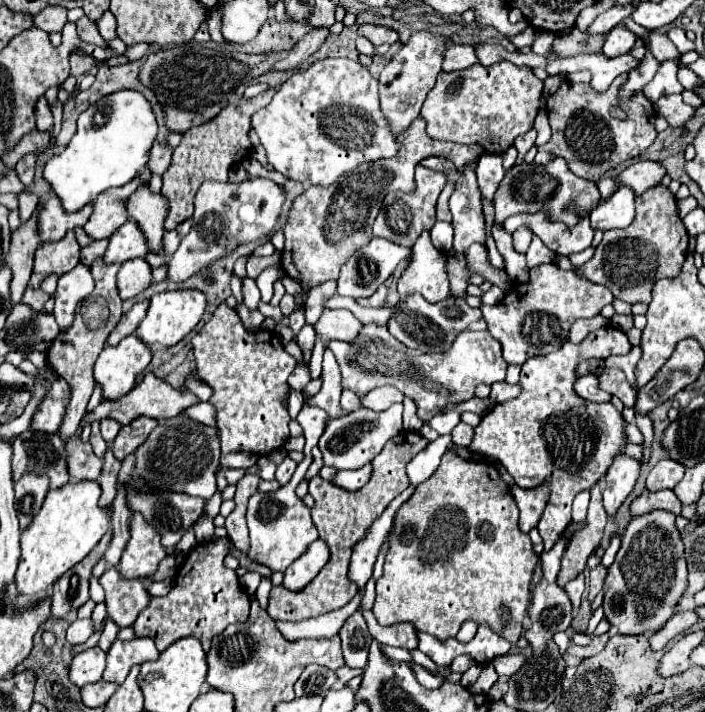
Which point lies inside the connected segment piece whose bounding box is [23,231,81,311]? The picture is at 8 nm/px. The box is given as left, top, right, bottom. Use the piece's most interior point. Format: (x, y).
(60, 257)

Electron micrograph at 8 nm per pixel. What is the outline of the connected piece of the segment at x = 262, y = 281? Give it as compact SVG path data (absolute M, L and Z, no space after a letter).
M271 265L271 267L261 271L261 275L255 279L257 287L261 291L261 301L271 301L271 297L273 297L273 283L279 281L279 279L281 279L281 275L279 275L279 267L277 265Z

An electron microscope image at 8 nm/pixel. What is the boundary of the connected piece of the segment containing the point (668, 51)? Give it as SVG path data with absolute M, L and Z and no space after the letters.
M649 32L649 49L658 61L665 61L669 59L680 59L681 53L669 40L666 35L655 32Z

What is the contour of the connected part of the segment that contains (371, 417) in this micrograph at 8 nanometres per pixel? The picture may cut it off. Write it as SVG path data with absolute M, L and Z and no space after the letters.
M357 409L341 419L331 419L325 433L319 439L319 449L323 453L323 465L335 467L335 469L361 469L365 463L369 463L381 453L383 443L387 443L389 437L403 431L401 413L403 411L375 413L371 409Z

